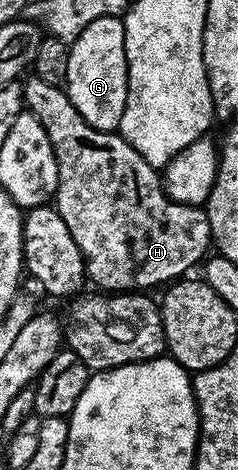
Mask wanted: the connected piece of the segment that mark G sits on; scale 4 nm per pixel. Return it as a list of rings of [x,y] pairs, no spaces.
[[[118,16],[96,18],[90,22],[82,30],[80,36],[69,44],[71,53],[69,54],[69,70],[65,81],[65,91],[69,99],[73,102],[73,106],[77,106],[77,114],[81,114],[81,118],[85,118],[85,122],[89,122],[89,126],[93,126],[102,132],[113,132],[118,129],[121,122],[121,114],[125,114],[125,106],[127,105],[127,59],[125,58],[125,26],[122,19]]]

